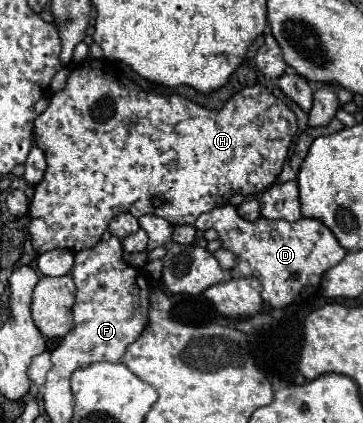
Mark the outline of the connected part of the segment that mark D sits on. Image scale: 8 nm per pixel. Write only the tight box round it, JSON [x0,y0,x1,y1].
[197,205,347,307]

